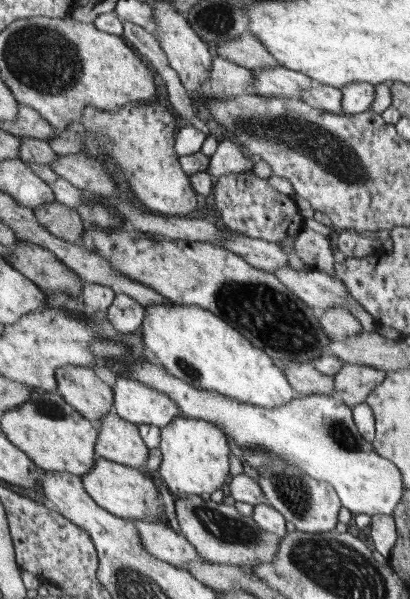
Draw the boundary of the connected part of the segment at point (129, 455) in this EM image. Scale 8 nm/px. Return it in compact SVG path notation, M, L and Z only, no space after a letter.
M109 411L101 419L101 427L97 429L99 429L99 437L95 445L97 457L143 471L149 447L141 439L137 425Z

